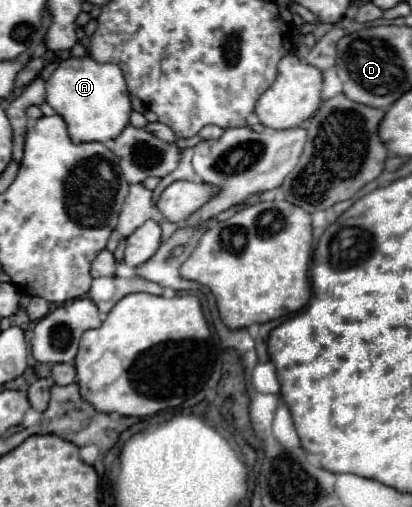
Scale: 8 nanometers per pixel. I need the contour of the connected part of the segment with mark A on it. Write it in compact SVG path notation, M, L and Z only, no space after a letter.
M91 56L67 58L45 82L47 104L67 122L69 138L79 142L107 142L129 124L131 100L125 78L115 64L99 64Z

